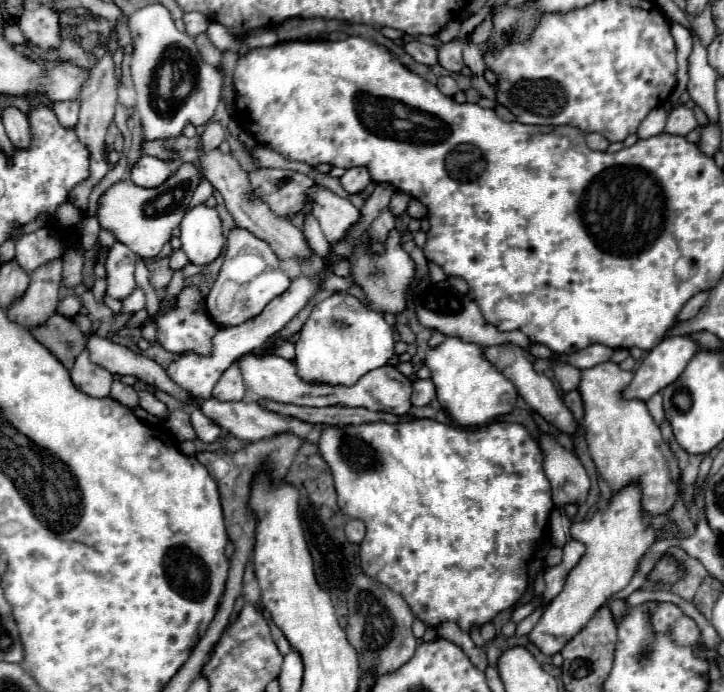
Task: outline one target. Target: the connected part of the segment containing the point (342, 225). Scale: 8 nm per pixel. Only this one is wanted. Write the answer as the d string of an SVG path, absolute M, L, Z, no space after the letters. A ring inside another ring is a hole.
M314 184L314 190L310 190L308 202L312 206L312 216L320 222L322 232L330 244L336 244L346 236L350 226L354 226L360 218L360 210L348 200L326 186Z

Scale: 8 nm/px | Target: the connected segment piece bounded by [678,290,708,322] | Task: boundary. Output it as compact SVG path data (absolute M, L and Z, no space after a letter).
M702 290L702 292L698 292L696 296L692 296L692 298L684 304L684 308L680 310L678 320L680 320L680 322L684 322L684 320L694 318L694 316L698 314L698 310L706 304L706 300L708 300L708 290Z

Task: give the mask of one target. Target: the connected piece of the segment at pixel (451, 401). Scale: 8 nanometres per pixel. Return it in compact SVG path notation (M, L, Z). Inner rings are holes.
M446 338L444 344L428 350L424 364L430 368L430 380L436 386L440 406L444 406L452 420L464 428L482 426L498 416L510 414L516 406L518 392L514 384L484 360L478 344L464 344L460 338Z

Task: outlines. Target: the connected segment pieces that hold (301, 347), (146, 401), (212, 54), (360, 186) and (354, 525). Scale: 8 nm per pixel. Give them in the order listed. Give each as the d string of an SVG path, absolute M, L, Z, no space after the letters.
M336 292L316 304L296 342L298 376L306 382L352 386L362 374L388 364L392 356L394 338L388 322L348 292Z
M138 392L138 396L140 396L140 406L142 406L148 414L158 416L158 418L162 418L162 420L168 418L168 408L166 408L166 404L160 402L160 400L156 400L152 392Z
M206 34L196 36L196 46L198 46L198 52L202 54L202 58L206 58L206 62L210 62L210 66L214 66L214 68L220 66L220 50L208 40Z
M350 168L340 178L340 184L348 194L360 194L370 184L370 174L366 168Z
M350 520L350 522L346 524L346 538L348 538L350 542L360 544L362 538L364 538L364 534L366 534L366 526L364 526L362 520Z

